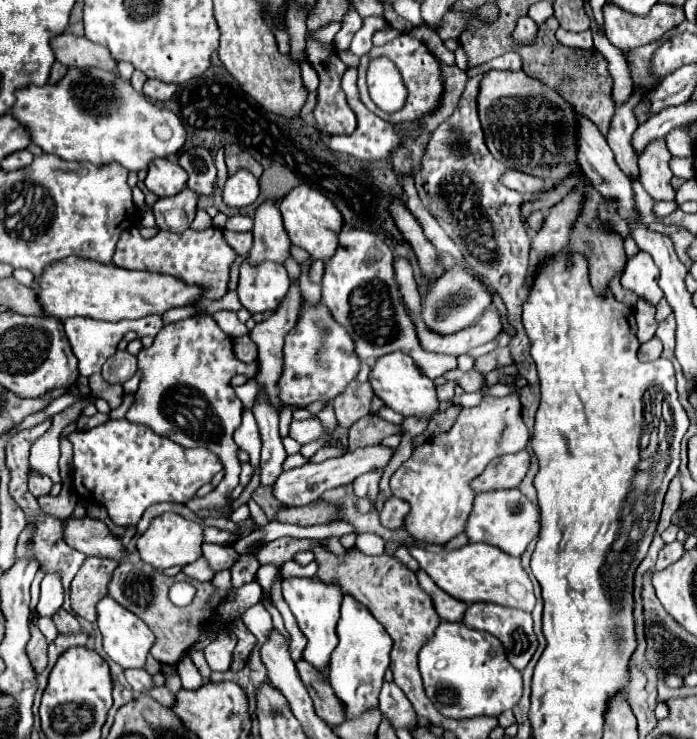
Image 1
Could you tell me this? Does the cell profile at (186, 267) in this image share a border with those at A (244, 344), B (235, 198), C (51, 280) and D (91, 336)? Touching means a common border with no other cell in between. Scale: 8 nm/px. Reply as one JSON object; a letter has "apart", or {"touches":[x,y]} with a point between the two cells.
{"A":"apart","B":"apart","C":{"touches":[161,274]},"D":"apart"}

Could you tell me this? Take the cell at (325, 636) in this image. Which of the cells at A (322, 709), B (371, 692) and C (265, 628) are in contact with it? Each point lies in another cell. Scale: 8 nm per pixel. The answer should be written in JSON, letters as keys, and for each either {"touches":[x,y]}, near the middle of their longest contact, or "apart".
{"A":{"touches":[313,666]},"B":{"touches":[335,632]},"C":"apart"}

